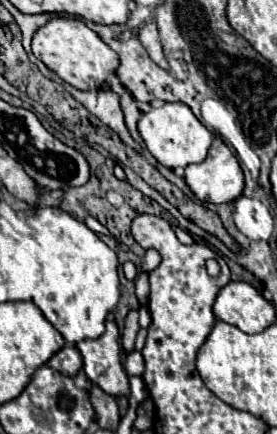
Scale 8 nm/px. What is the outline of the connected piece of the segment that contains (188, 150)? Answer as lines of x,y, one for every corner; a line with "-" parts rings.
164,103
158,109
142,113
138,121
138,131
148,147
148,151
168,169
188,167
190,163
200,163
206,159
206,153
214,141
214,133
208,131
184,103

